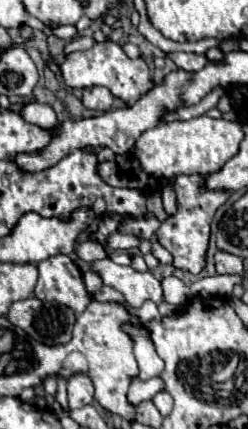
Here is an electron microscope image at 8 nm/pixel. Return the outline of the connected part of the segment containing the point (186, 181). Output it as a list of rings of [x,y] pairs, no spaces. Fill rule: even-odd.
[[[178,175],[176,177],[176,195],[178,195],[178,213],[168,217],[158,233],[160,243],[172,253],[174,267],[190,273],[200,273],[206,265],[206,249],[210,237],[210,223],[216,209],[228,199],[226,191],[208,191],[202,185],[200,175]]]

